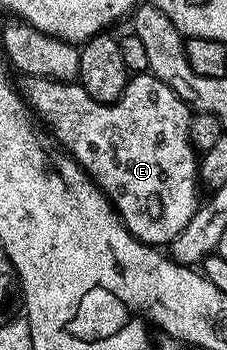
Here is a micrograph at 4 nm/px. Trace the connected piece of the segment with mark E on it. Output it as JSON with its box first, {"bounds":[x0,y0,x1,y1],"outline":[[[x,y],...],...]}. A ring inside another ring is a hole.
{"bounds":[16,74,200,246],"outline":[[[149,74],[131,75],[122,96],[113,104],[96,102],[77,82],[22,76],[16,87],[35,117],[43,125],[54,127],[52,135],[55,141],[101,188],[126,229],[140,242],[151,246],[169,246],[180,230],[188,226],[200,203],[200,156],[190,138],[192,110],[171,88],[164,86],[164,82]]]}

